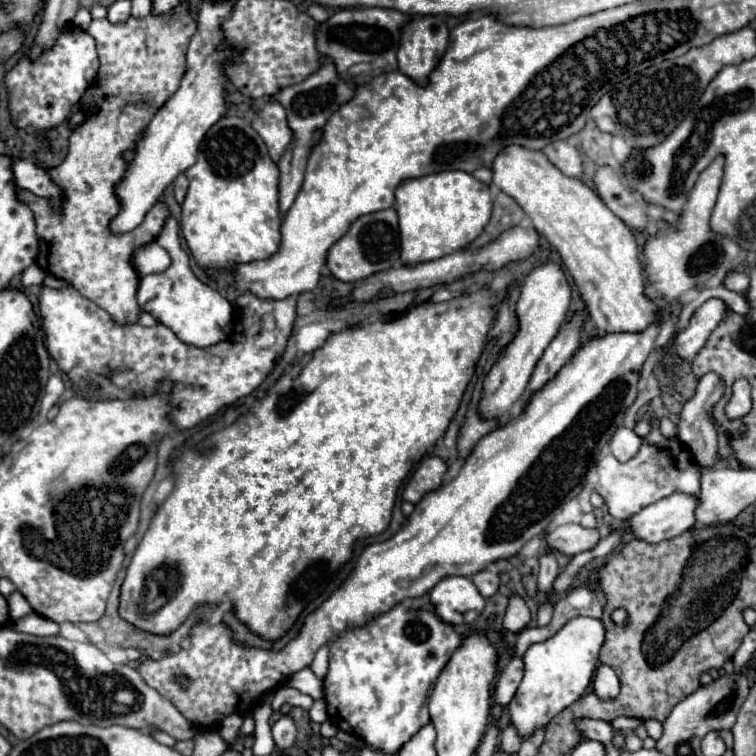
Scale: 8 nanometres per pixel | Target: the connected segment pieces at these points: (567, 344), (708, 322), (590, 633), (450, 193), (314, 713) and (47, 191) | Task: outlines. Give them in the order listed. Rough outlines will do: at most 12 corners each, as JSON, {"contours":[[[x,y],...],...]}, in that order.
{"contours":[[[582,314],[562,326],[530,378],[524,406],[570,362]],[[710,298],[674,338],[676,354],[692,362],[726,304]],[[574,618],[524,654],[522,740],[586,694],[604,626]],[[460,170],[396,190],[400,260],[438,260],[490,220],[486,184]],[[316,700],[308,714],[318,724],[328,720],[326,702]],[[30,160],[14,162],[14,186],[26,188],[52,206],[60,206],[60,190]]]}

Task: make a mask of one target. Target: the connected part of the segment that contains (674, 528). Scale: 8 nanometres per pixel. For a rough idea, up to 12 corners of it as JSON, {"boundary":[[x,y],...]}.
{"boundary":[[662,498],[632,514],[628,530],[648,544],[694,526],[698,498]]}

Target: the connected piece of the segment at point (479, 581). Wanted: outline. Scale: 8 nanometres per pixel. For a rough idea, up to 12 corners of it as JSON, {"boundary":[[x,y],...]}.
{"boundary":[[480,570],[472,582],[484,598],[496,594],[500,586],[498,572]]}

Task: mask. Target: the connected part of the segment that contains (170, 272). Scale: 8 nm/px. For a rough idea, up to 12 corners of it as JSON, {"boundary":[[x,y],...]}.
{"boundary":[[168,218],[156,242],[172,256],[140,278],[140,308],[182,342],[226,338],[232,306],[190,270]]}

